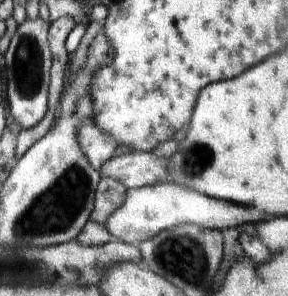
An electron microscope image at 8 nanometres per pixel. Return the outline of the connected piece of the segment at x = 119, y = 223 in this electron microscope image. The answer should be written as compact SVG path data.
M166 183L127 189L126 196L122 198L122 204L110 214L105 226L114 239L136 246L176 225L194 224L206 229L222 230L238 228L242 224L256 224L265 220L266 214L260 214L258 210L250 206L230 204L230 202L200 194L198 190L192 190L186 186Z

